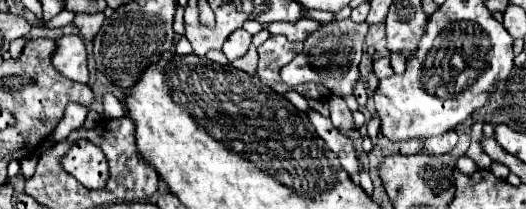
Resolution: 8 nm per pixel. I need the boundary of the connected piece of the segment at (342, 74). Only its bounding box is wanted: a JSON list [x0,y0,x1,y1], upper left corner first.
[282,19,368,97]

